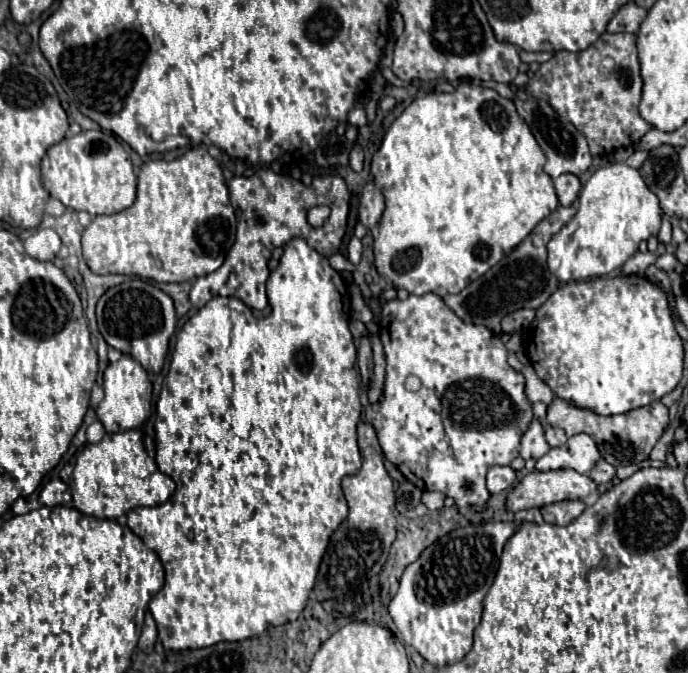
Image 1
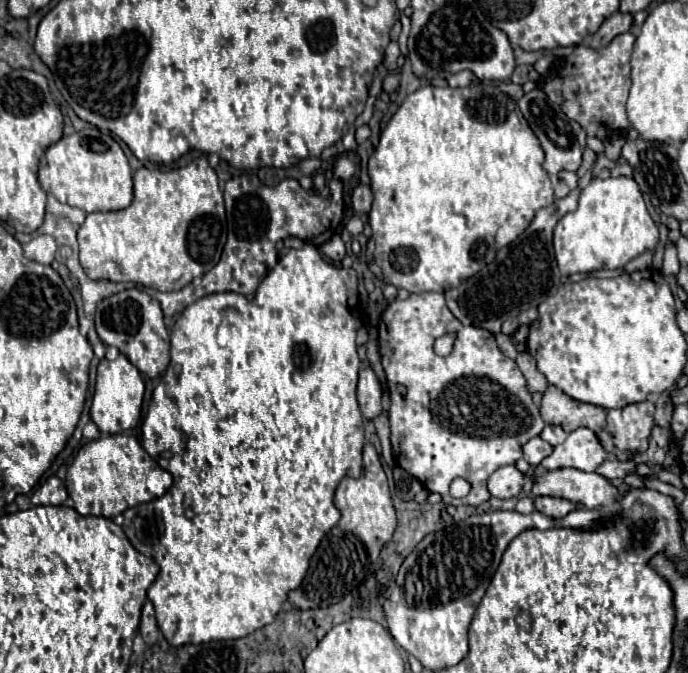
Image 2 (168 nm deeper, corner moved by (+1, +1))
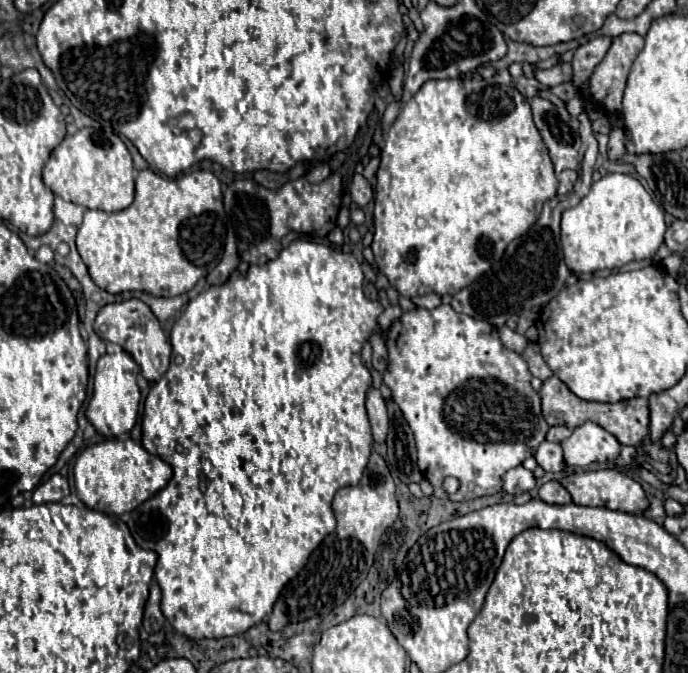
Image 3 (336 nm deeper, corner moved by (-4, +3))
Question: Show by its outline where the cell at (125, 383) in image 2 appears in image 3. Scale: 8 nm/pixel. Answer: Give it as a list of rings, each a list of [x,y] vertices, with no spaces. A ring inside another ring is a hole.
[[[128,352],[118,354],[104,354],[98,360],[96,376],[94,376],[94,396],[86,408],[86,416],[92,422],[92,426],[98,430],[98,434],[112,438],[124,432],[130,432],[138,418],[138,406],[140,406],[140,388],[136,384],[136,376],[140,374],[140,366],[134,362],[134,358]]]

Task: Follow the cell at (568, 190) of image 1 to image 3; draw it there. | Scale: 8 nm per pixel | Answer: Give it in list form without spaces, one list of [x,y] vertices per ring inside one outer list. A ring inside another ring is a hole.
[[[564,170],[564,172],[560,172],[560,174],[558,174],[558,194],[564,196],[564,194],[572,192],[576,180],[578,180],[576,170]]]

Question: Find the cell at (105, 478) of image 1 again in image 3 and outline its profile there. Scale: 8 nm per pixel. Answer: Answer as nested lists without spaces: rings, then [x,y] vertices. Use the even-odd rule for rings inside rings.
[[[106,440],[84,448],[74,464],[78,498],[92,510],[104,514],[124,514],[138,508],[144,500],[162,490],[172,478],[172,468],[162,458],[146,452],[134,440]]]

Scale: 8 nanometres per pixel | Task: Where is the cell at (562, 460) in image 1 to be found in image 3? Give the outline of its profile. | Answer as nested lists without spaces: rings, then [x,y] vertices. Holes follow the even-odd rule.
[[[594,422],[578,426],[572,432],[572,436],[562,442],[562,448],[564,462],[570,468],[588,468],[594,464],[606,464],[616,460],[620,454],[618,440]]]

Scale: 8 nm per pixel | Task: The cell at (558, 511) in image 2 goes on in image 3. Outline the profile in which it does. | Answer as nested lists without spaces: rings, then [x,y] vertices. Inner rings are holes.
[[[550,480],[540,486],[540,500],[544,500],[546,504],[570,504],[572,502],[568,490],[564,490],[558,480]]]

